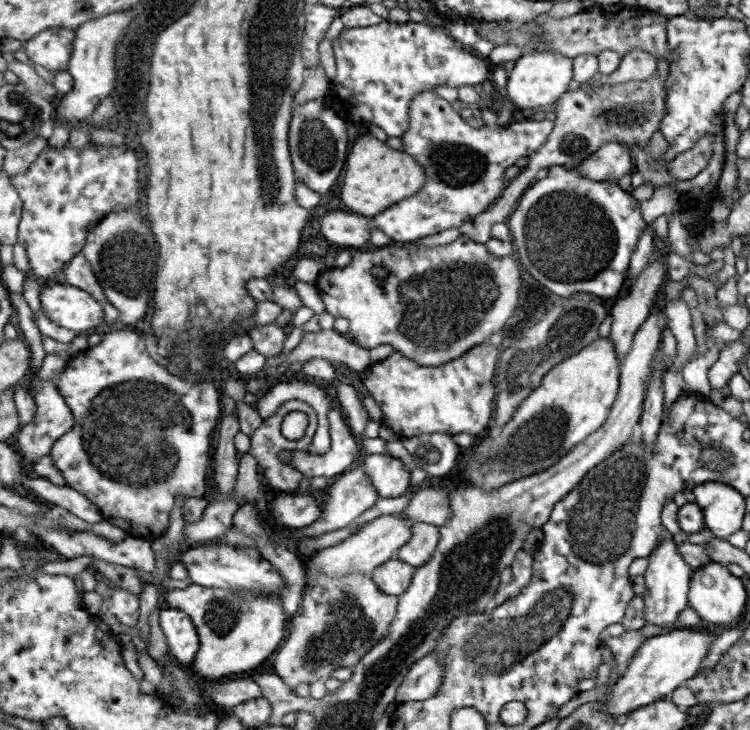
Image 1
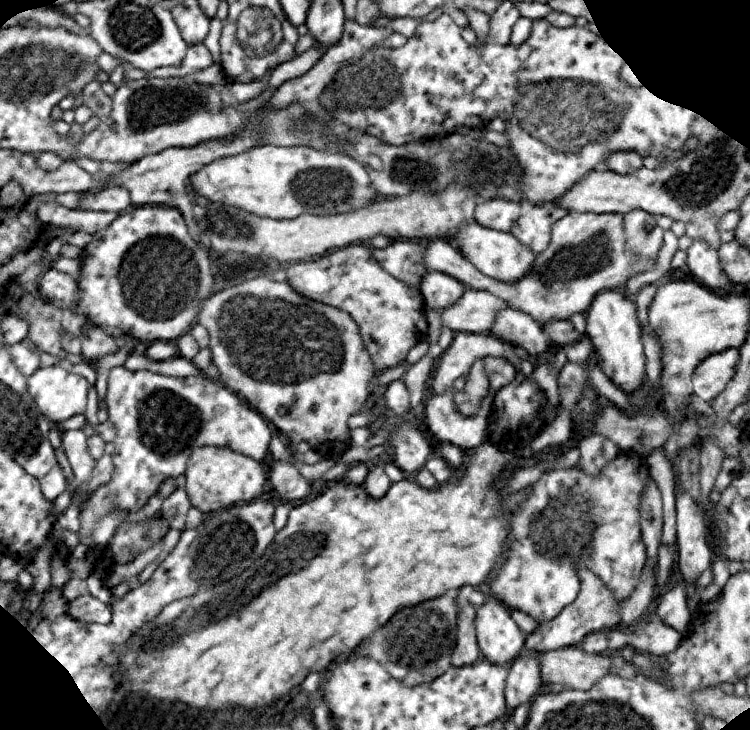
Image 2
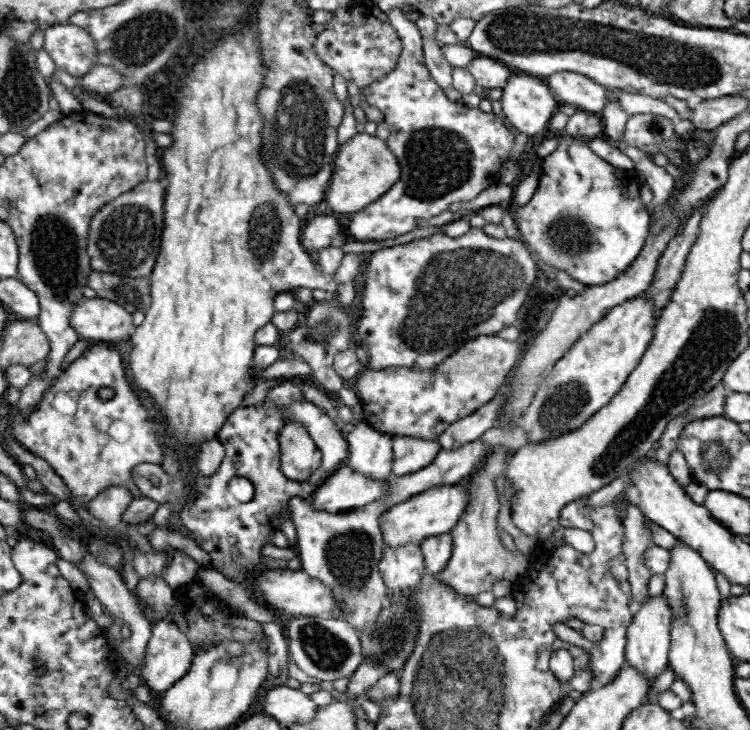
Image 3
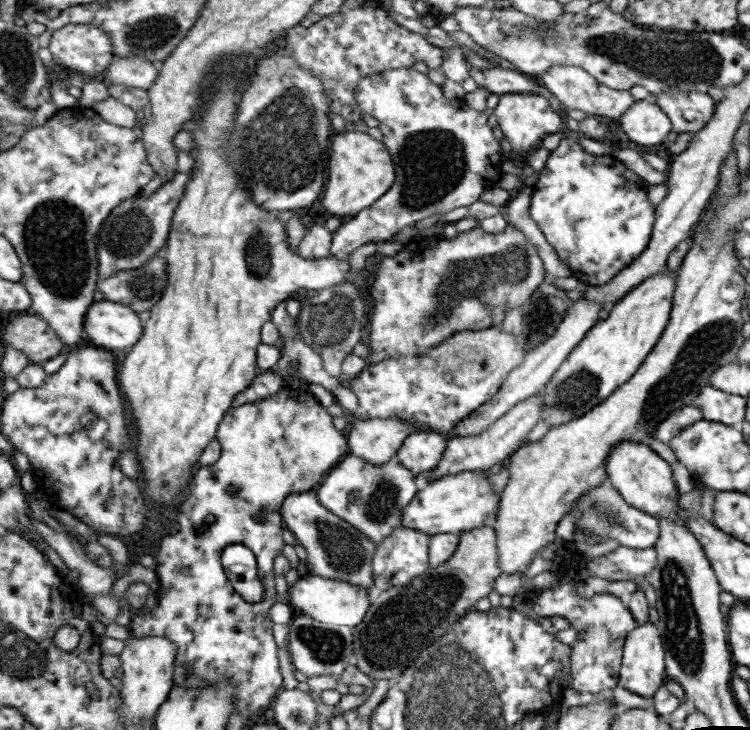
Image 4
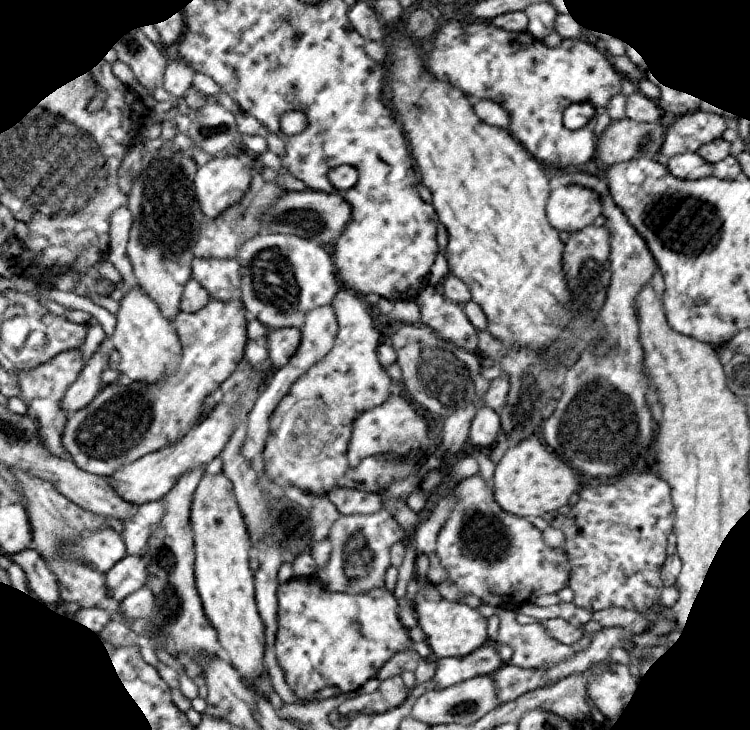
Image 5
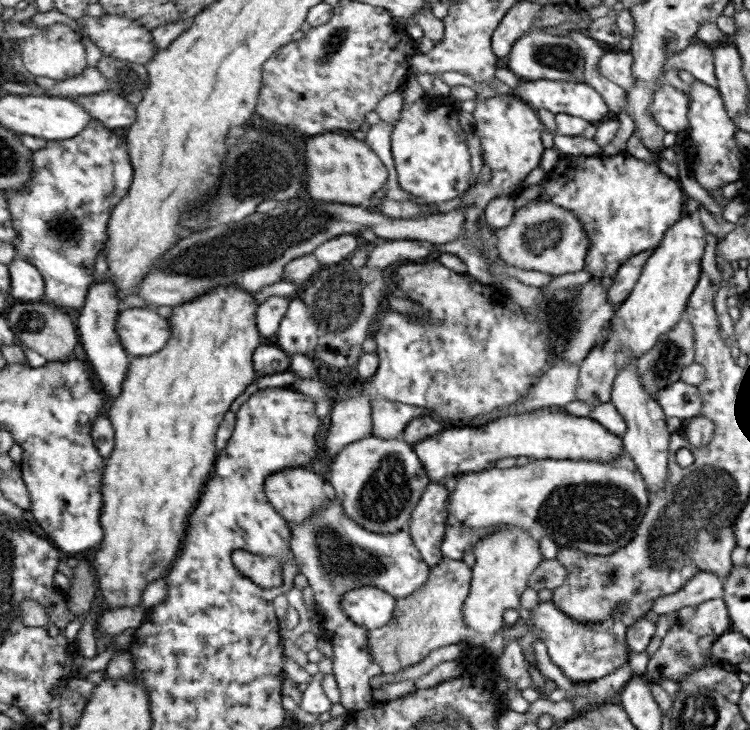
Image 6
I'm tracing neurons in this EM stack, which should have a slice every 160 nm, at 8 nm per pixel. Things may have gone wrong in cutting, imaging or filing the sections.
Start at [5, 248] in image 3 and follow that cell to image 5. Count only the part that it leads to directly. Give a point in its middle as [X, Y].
[687, 167]

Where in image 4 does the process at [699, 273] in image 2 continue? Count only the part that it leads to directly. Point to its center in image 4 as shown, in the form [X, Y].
[296, 713]

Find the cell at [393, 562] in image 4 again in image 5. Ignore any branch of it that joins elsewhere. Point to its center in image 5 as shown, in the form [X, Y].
[220, 280]

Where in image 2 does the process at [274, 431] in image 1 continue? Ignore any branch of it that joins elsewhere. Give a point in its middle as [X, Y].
[467, 398]

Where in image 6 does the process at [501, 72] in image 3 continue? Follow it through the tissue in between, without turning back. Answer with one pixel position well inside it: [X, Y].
[578, 99]

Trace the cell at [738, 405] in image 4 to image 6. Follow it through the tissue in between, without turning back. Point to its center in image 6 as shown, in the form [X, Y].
[681, 400]

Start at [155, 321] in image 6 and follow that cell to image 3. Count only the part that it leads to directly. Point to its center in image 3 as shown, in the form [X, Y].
[101, 319]

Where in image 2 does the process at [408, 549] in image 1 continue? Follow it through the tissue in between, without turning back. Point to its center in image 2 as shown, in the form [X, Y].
[498, 212]

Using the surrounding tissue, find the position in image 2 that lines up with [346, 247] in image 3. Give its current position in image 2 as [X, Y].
[294, 456]

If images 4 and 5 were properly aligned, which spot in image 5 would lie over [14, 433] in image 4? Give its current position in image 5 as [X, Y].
[572, 55]

